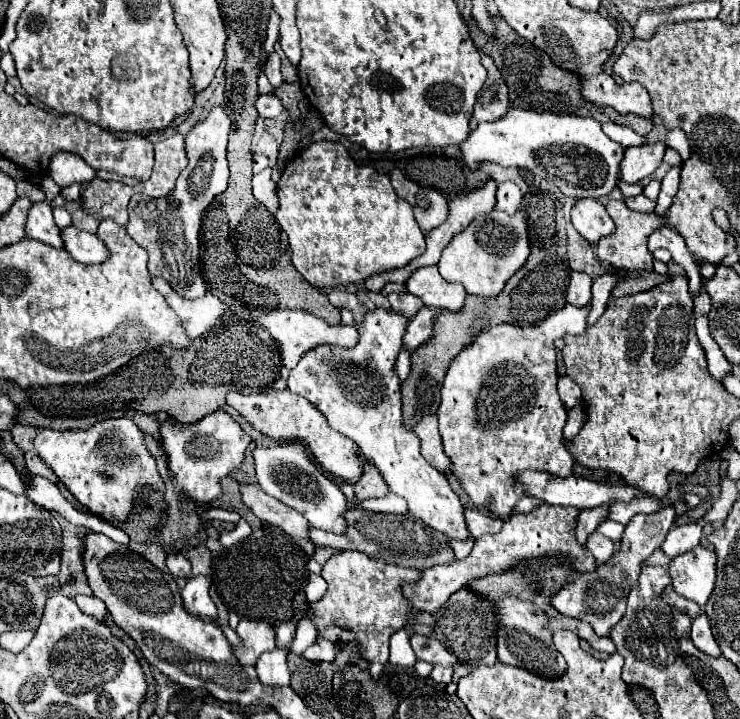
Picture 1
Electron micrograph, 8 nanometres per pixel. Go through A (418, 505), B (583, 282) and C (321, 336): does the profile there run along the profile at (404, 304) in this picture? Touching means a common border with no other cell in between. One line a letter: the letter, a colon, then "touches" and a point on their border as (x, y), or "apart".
A: touches (400, 312)
B: apart
C: apart

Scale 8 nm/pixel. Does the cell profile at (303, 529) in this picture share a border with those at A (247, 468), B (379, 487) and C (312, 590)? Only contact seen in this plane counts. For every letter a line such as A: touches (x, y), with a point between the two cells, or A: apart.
A: touches (249, 484)
B: apart
C: apart

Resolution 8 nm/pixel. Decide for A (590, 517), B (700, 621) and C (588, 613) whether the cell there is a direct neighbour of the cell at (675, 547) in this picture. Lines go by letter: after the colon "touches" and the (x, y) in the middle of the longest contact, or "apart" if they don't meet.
A: apart
B: apart
C: touches (667, 534)

